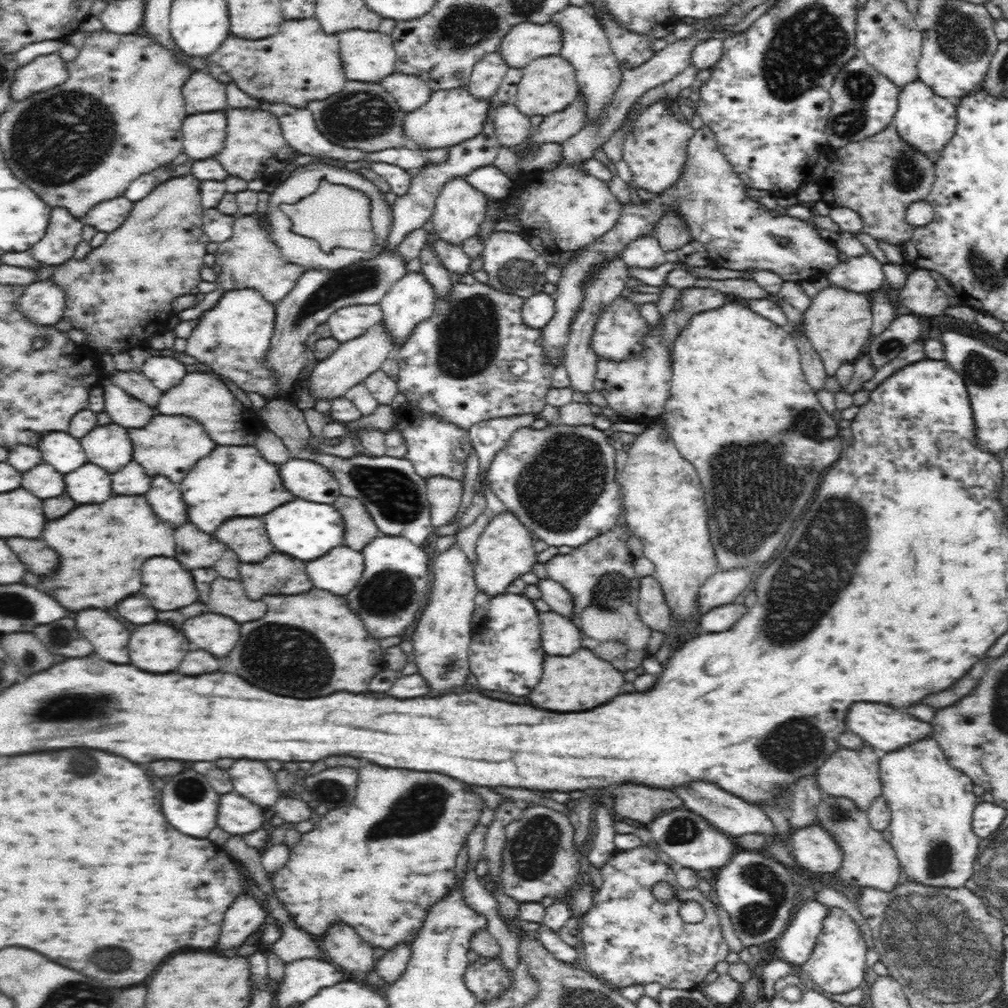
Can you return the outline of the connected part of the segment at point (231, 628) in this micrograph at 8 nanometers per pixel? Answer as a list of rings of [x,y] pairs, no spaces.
[[[202,614],[182,624],[182,632],[192,646],[208,650],[212,656],[226,656],[238,642],[240,624],[220,614]]]

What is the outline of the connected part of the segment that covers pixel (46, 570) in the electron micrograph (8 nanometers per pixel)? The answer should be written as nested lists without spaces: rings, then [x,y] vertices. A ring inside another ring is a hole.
[[[10,538],[10,548],[20,556],[26,564],[28,572],[38,576],[50,576],[54,568],[58,568],[58,554],[46,546],[44,540],[26,540],[26,538]]]

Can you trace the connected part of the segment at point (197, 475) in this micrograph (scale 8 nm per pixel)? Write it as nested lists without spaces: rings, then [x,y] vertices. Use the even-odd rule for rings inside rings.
[[[220,446],[214,448],[206,458],[202,458],[180,484],[182,498],[188,504],[188,518],[206,534],[218,530],[218,526],[234,516],[258,516],[272,508],[286,504],[290,494],[282,486],[278,476],[279,465],[262,457],[254,446]]]

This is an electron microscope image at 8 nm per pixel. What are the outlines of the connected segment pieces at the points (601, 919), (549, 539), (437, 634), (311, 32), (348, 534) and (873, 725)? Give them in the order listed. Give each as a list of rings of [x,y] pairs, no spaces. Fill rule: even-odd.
[[[642,846],[630,850],[616,850],[601,868],[600,888],[595,890],[590,909],[579,918],[586,966],[599,978],[607,980],[620,990],[632,984],[652,984],[657,982],[664,988],[676,990],[694,990],[708,972],[729,953],[728,944],[722,935],[720,920],[716,905],[712,903],[697,887],[684,889],[676,881],[676,867],[666,864],[656,851]],[[660,881],[666,881],[674,888],[674,897],[668,904],[658,902],[651,893],[652,886]],[[686,900],[697,902],[704,911],[704,918],[698,924],[687,924],[680,917],[680,906]]]
[[[560,422],[558,425],[548,425],[542,429],[536,429],[531,426],[520,427],[508,439],[508,444],[494,455],[494,460],[487,468],[486,478],[490,485],[490,490],[498,496],[505,504],[506,510],[514,513],[518,520],[529,528],[535,540],[544,540],[549,546],[572,546],[572,548],[581,547],[586,542],[590,542],[593,538],[612,530],[616,525],[620,524],[620,516],[622,514],[621,488],[617,483],[615,474],[617,473],[614,458],[616,458],[616,450],[612,446],[612,439],[604,434],[604,431],[594,427],[594,425],[568,426]]]
[[[454,546],[454,548],[450,548],[450,550],[446,550],[441,553],[437,553],[433,556],[432,559],[432,575],[434,577],[434,584],[432,584],[431,589],[429,590],[429,597],[426,606],[423,608],[423,612],[419,614],[418,622],[415,624],[414,632],[411,632],[411,635],[408,637],[412,645],[414,645],[414,661],[416,663],[416,668],[418,668],[418,673],[426,679],[428,682],[428,687],[430,692],[426,694],[426,696],[442,696],[442,694],[446,694],[446,692],[452,692],[454,688],[463,687],[464,684],[467,683],[468,674],[471,674],[469,670],[469,647],[471,646],[471,639],[473,638],[473,633],[471,632],[472,628],[470,624],[472,624],[472,611],[474,610],[474,596],[479,591],[477,589],[477,581],[474,578],[474,572],[472,572],[472,564],[470,564],[470,560],[464,556],[464,552],[458,548],[458,546]]]
[[[315,16],[285,19],[280,32],[259,40],[230,34],[208,61],[221,66],[246,94],[258,100],[284,102],[298,108],[307,108],[310,102],[340,92],[348,81],[340,56],[339,36],[326,34]]]
[[[340,495],[333,505],[343,518],[344,544],[347,547],[361,551],[371,540],[380,535],[374,519],[360,500]]]
[[[870,702],[852,704],[850,712],[847,713],[846,723],[847,730],[858,735],[865,744],[878,750],[879,753],[894,752],[903,745],[914,744],[914,740],[933,736],[932,726],[929,723],[920,722],[914,716],[902,714],[886,704],[870,704]]]

